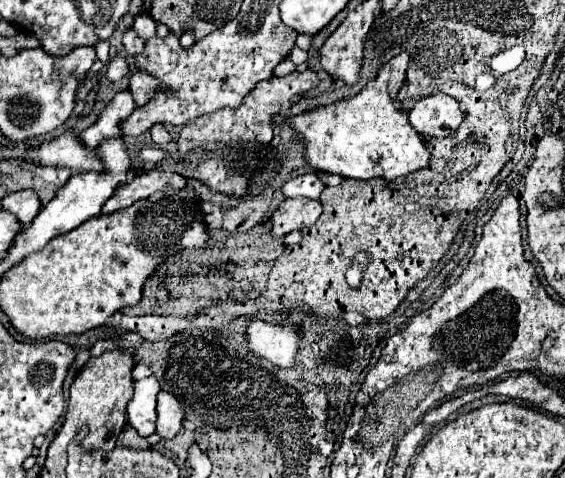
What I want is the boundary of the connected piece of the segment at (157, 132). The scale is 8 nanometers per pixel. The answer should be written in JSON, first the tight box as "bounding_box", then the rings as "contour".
{"bounding_box":[149,123,171,145],"contour":[[[155,123],[149,131],[151,131],[151,137],[153,137],[153,143],[157,143],[157,145],[171,141],[169,131],[167,131],[167,129],[165,129],[165,125],[161,125],[161,123]]]}

